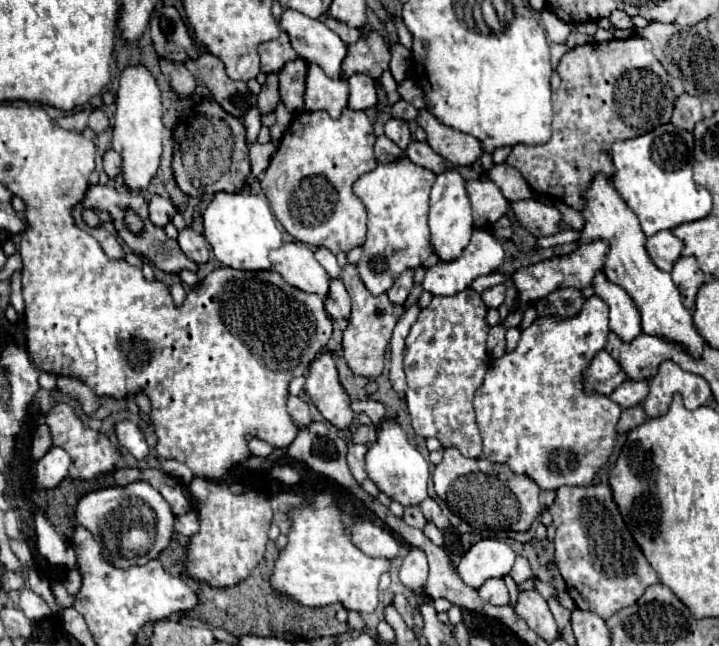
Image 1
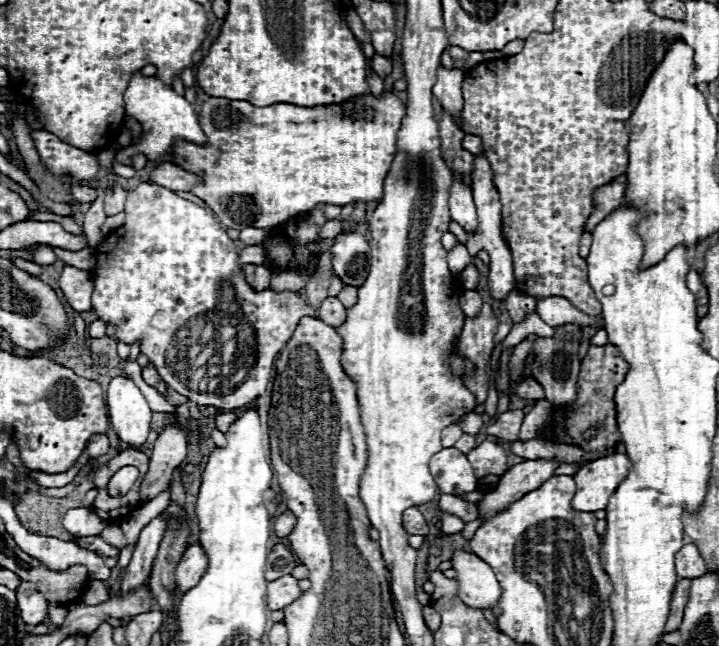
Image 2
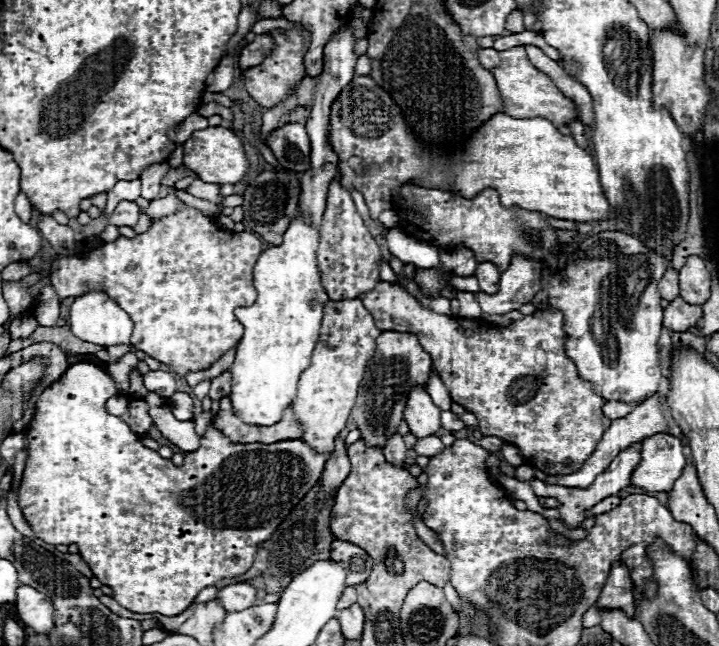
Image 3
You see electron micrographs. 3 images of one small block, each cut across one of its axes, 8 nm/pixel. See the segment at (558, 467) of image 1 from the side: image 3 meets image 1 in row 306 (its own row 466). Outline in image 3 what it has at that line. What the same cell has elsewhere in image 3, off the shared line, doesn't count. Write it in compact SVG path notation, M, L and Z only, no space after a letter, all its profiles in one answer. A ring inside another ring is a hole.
M658 394L646 398L642 404L638 404L626 418L618 418L610 424L610 428L604 432L602 440L598 442L596 450L590 454L590 458L584 462L584 466L572 474L550 474L544 482L546 484L560 484L560 486L568 486L568 488L588 488L598 474L602 474L606 470L606 466L610 466L610 462L630 444L638 442L638 440L644 440L648 436L654 436L654 434L660 434L660 432L668 432L668 426L666 426L666 420L660 412L660 404L658 404Z

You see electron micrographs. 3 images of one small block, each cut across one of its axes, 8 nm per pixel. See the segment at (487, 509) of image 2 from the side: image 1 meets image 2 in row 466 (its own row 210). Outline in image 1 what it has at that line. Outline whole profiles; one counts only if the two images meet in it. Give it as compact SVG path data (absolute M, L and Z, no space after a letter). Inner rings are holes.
M536 198L512 202L512 212L518 218L518 222L522 224L522 228L526 232L534 234L536 238L552 236L552 234L560 232L560 228L562 228L560 212Z

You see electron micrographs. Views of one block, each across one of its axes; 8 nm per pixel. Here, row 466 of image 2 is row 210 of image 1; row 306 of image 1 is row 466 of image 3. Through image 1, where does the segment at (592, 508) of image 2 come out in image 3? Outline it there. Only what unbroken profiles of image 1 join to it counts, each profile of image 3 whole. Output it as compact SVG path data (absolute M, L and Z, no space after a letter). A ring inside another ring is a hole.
M654 434L642 442L642 460L632 472L632 484L650 492L670 492L680 478L686 456L680 438L672 434Z

